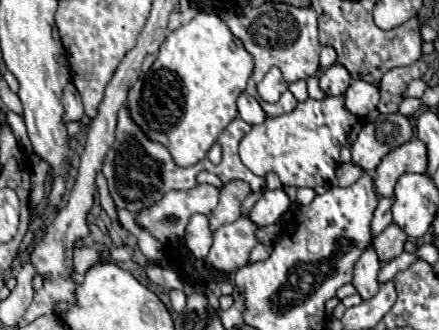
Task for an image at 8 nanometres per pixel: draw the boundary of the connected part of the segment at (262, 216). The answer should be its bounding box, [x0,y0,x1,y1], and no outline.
[249,189,291,227]

